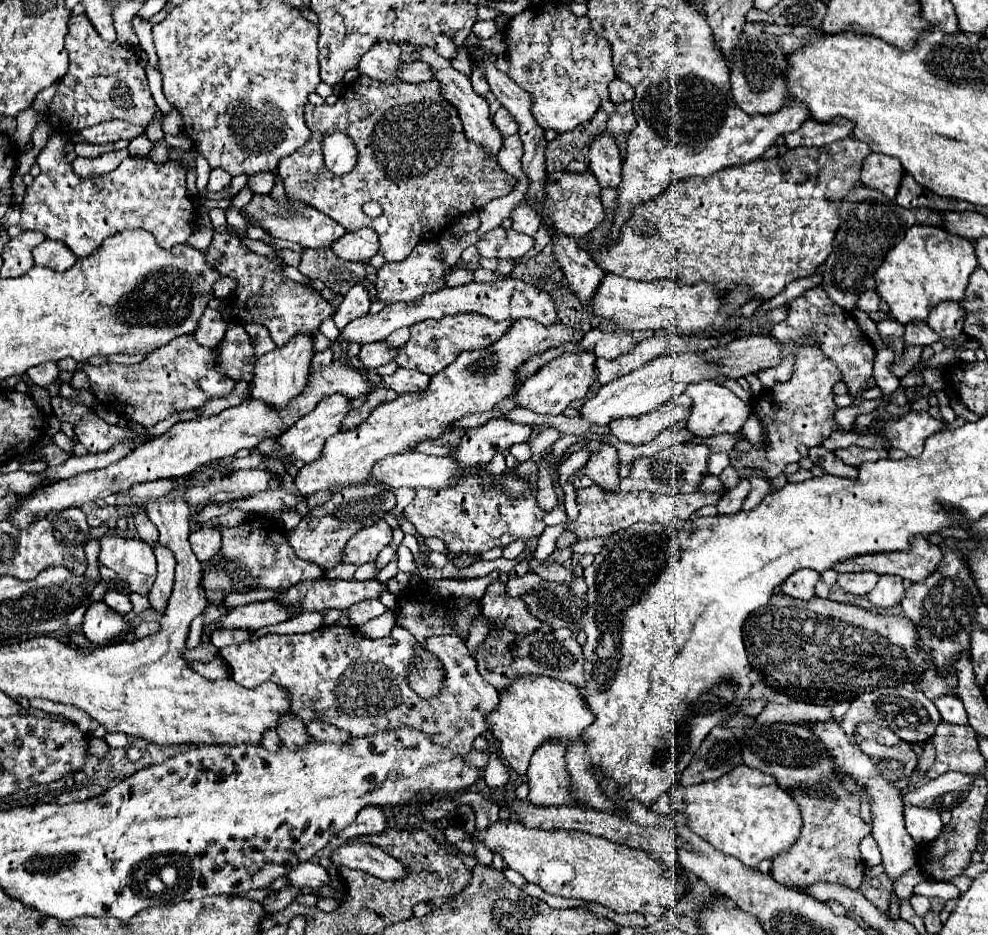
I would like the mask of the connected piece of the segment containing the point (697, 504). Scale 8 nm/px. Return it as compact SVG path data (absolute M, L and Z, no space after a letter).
M593 484L591 488L577 492L577 504L581 508L579 518L571 522L567 528L577 534L577 538L607 538L613 532L619 532L623 528L629 528L637 522L659 522L663 526L671 526L675 520L687 520L691 518L699 508L717 504L719 498L723 498L725 492L693 492L693 494L651 494L651 492L633 492L623 494L621 490L609 492L601 490L601 486Z

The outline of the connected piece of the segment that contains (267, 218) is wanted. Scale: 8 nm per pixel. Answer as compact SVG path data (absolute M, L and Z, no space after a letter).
M253 196L253 200L243 208L243 212L247 212L251 216L251 224L261 226L273 238L297 242L297 244L309 246L309 248L323 248L323 246L327 248L337 238L341 238L345 234L345 228L341 224L333 222L329 216L321 214L319 210L313 210L311 206L307 206L303 202L293 202L289 198L277 202L277 200L269 198L269 196Z

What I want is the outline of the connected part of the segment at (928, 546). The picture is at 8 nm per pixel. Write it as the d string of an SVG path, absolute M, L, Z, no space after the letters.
M913 538L909 552L893 554L867 554L857 556L849 562L833 566L837 572L877 572L877 574L895 574L911 582L923 582L933 570L937 570L943 552L937 544L931 544L927 538Z

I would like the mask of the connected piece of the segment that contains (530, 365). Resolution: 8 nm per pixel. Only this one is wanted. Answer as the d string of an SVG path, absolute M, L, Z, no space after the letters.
M567 344L567 346L559 346L555 350L549 350L549 352L543 352L539 356L533 356L529 362L525 362L521 368L519 368L519 380L523 382L525 378L529 378L531 374L535 374L541 366L545 366L547 362L551 362L553 358L561 356L563 352L575 352L575 344Z

